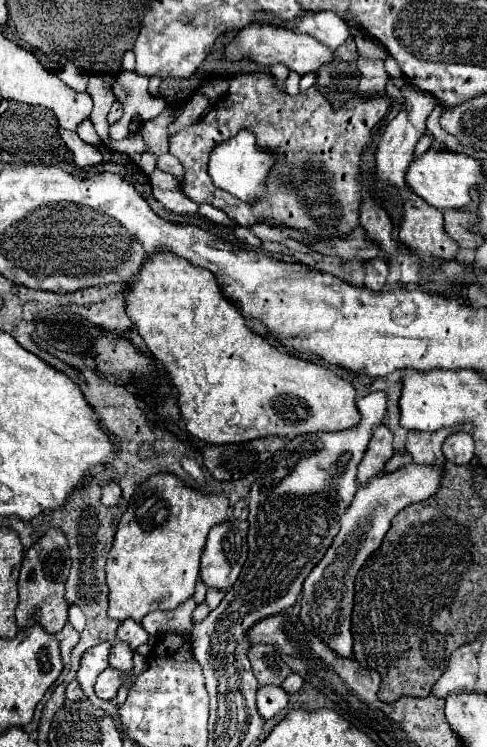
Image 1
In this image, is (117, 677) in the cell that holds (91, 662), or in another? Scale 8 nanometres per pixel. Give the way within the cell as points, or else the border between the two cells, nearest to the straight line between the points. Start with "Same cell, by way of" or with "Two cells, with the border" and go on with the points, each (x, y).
Two cells, with the border (110, 667), (99, 674), (94, 685), (94, 691), (101, 700), (114, 701)

